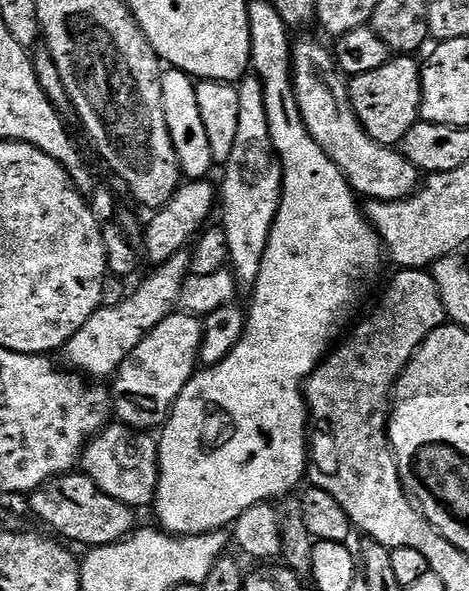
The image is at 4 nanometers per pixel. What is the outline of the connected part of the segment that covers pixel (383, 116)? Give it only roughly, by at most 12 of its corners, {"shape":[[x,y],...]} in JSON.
{"shape":[[402,53],[349,80],[372,141],[397,148],[420,119],[422,68]]}

